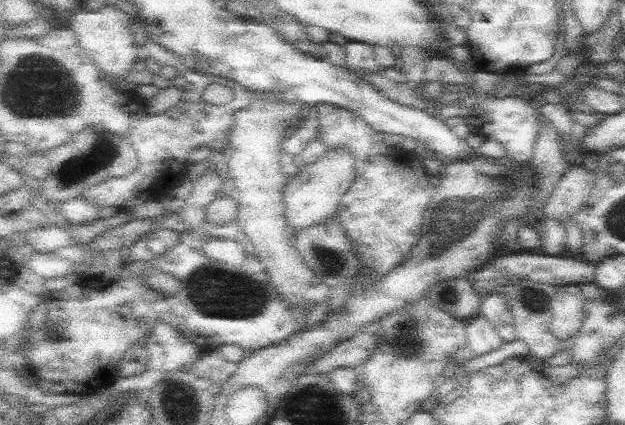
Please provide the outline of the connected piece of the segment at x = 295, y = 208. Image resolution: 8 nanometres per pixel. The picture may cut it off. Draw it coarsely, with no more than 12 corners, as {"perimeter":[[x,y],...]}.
{"perimeter":[[330,149],[284,187],[297,230],[337,214],[356,157]]}

